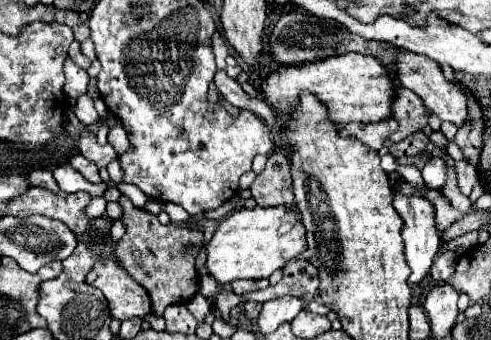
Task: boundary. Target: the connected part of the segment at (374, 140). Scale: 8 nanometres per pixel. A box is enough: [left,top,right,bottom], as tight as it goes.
[339,118,397,150]

